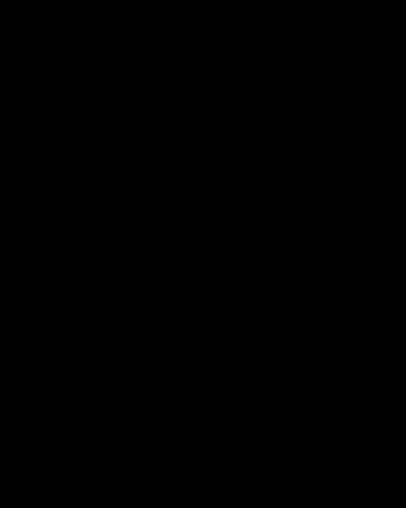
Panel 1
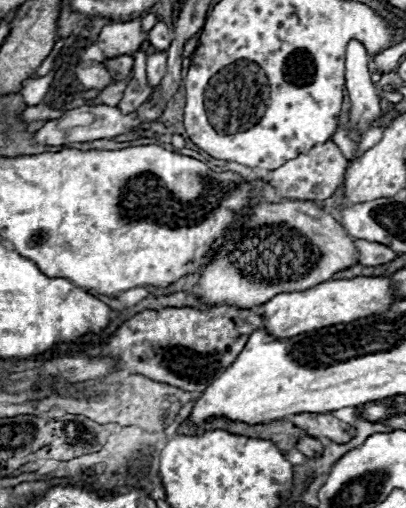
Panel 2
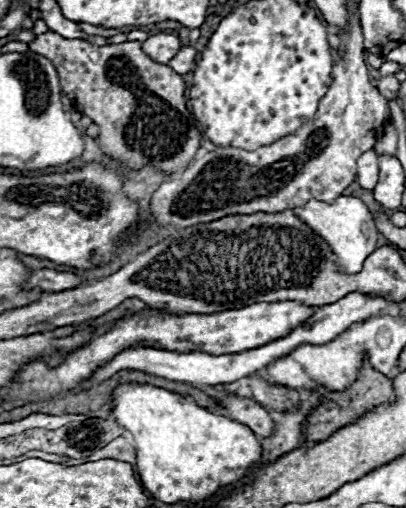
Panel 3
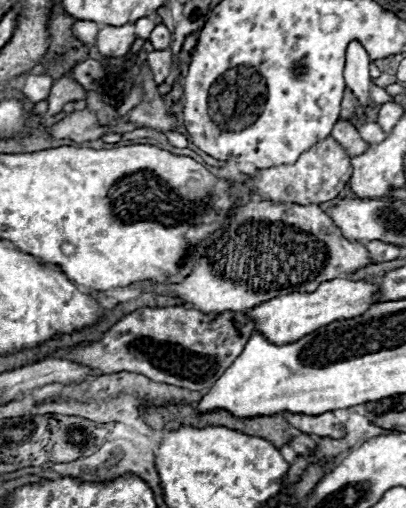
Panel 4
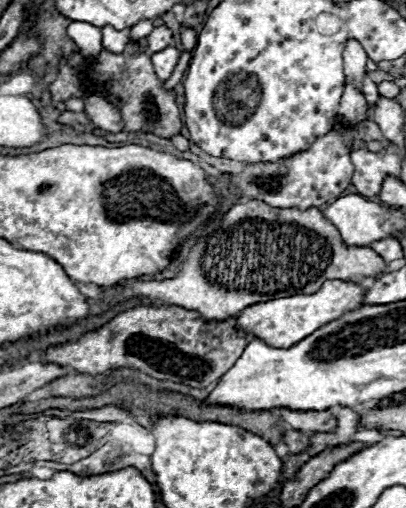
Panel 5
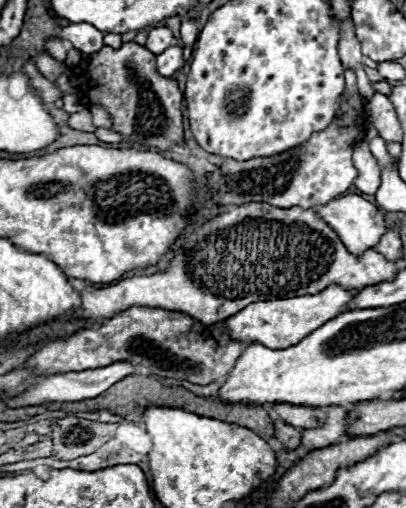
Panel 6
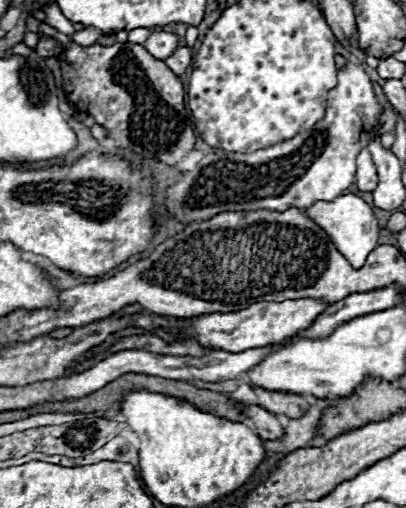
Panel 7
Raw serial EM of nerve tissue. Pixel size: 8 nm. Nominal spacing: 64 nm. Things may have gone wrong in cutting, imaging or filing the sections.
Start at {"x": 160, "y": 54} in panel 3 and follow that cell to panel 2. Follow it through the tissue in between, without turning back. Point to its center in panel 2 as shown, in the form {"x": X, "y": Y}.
{"x": 161, "y": 37}

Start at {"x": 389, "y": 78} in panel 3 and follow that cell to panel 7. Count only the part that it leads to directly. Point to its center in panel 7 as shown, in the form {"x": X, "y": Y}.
{"x": 394, "y": 89}

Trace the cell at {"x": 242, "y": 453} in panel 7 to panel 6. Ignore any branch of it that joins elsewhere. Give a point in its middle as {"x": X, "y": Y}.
{"x": 198, "y": 463}

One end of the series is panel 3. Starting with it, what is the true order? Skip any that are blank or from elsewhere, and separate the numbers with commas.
3, 7, 6, 5, 4, 2

